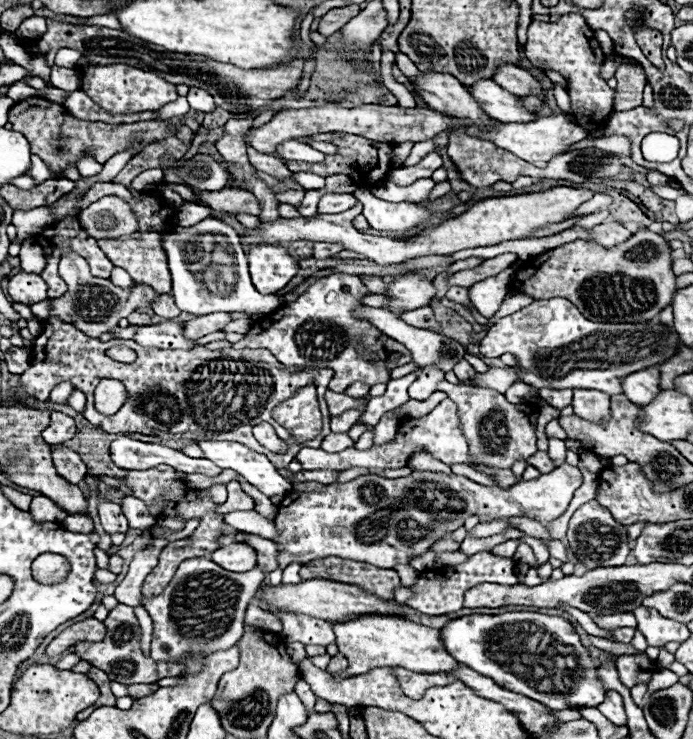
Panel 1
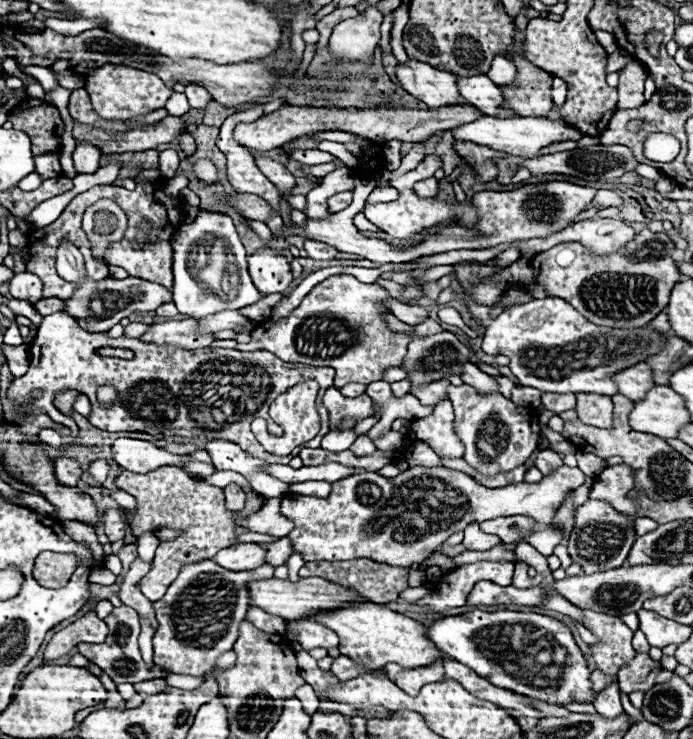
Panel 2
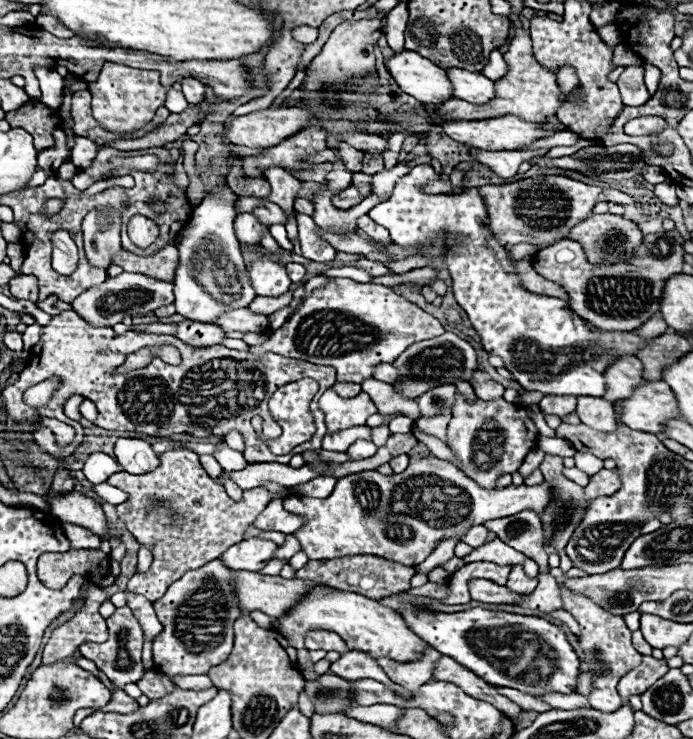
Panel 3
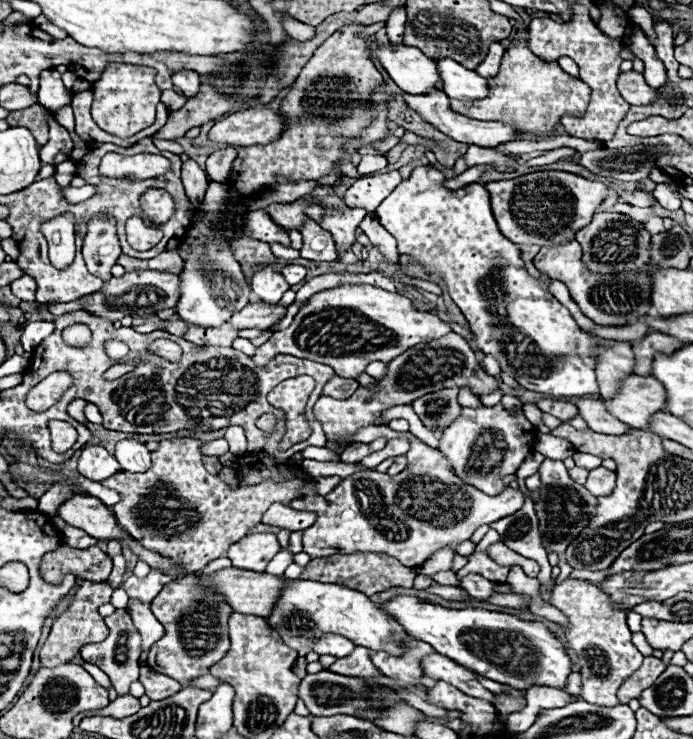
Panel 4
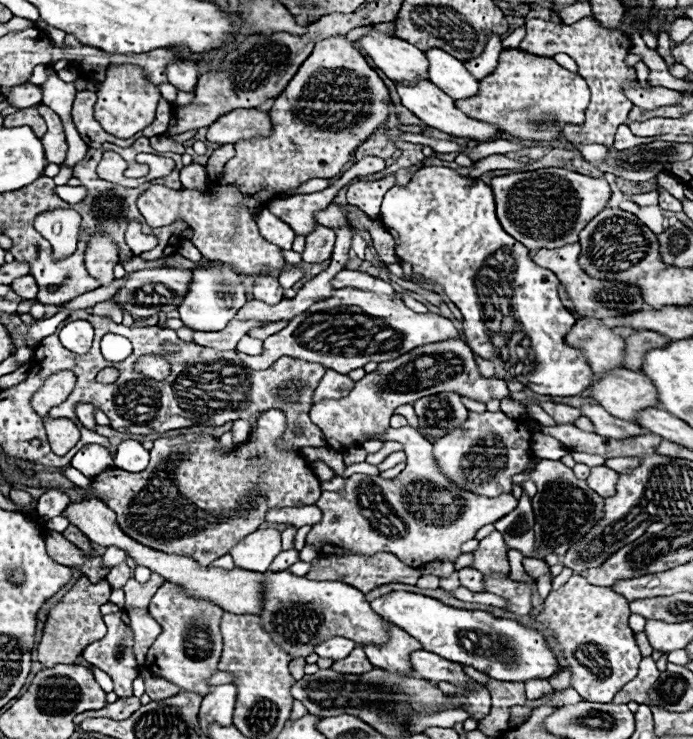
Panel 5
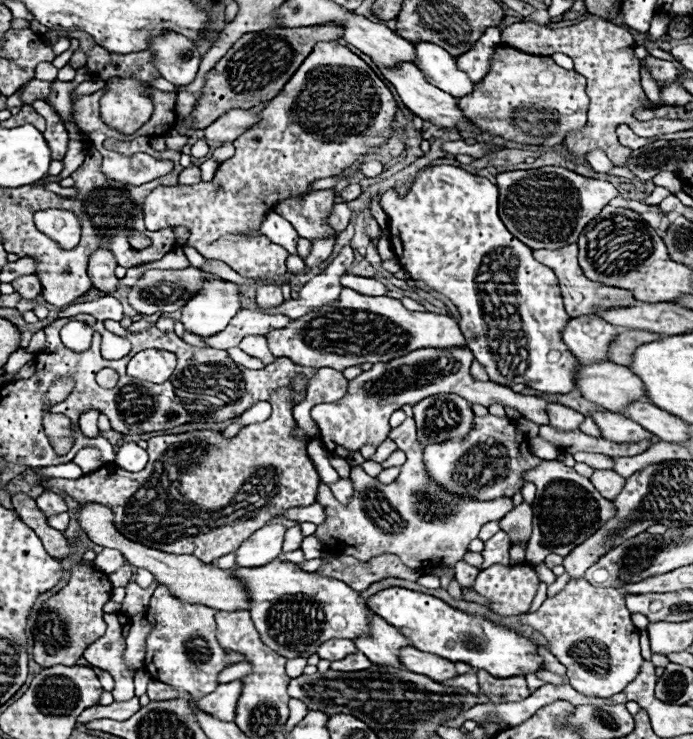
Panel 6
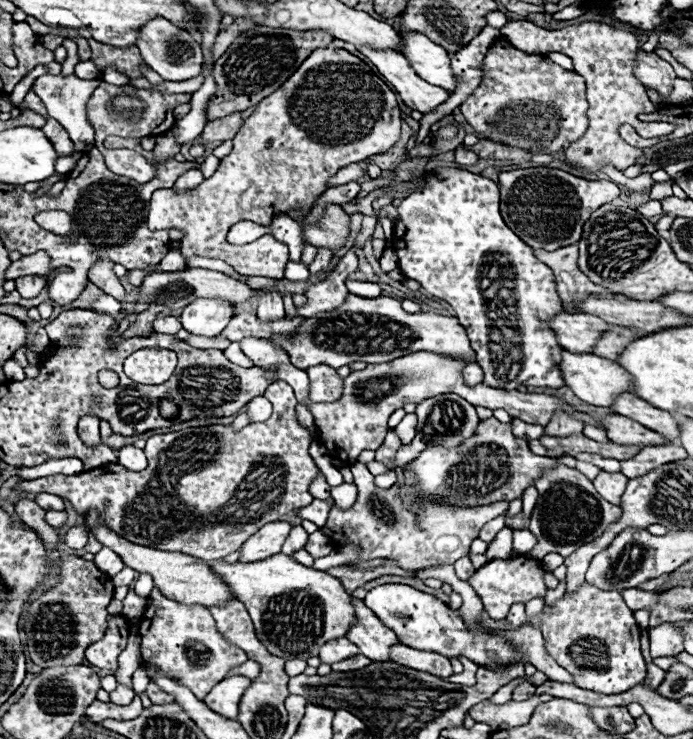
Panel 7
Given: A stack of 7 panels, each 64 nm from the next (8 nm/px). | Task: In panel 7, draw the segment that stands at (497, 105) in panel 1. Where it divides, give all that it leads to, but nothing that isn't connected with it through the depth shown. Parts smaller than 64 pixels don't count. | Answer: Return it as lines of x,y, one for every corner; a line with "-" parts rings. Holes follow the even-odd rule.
418,32
400,34
400,42
404,58
410,62
418,76
434,86
442,86
444,90
454,92
456,78
450,70
450,56
444,48
432,44
424,34

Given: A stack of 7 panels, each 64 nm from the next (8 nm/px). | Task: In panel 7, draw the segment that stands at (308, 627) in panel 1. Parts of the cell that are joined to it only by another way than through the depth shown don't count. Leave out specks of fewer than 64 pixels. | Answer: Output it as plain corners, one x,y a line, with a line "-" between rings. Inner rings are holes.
336,638
336,640
330,640
330,642
326,642
322,648
320,648
320,660
324,662
324,664
336,664
336,662
340,662
340,660
346,660
346,658
350,658
350,656
356,656
360,650
358,650
358,646
354,644
354,642
350,642
350,640
346,640
346,638

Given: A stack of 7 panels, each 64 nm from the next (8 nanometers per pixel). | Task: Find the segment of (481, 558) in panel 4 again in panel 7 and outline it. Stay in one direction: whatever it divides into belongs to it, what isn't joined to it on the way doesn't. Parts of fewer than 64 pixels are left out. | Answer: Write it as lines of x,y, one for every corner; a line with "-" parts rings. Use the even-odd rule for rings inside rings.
502,528
496,538
490,542
486,556
488,560
496,560
496,558
510,558
512,554
512,530
510,528

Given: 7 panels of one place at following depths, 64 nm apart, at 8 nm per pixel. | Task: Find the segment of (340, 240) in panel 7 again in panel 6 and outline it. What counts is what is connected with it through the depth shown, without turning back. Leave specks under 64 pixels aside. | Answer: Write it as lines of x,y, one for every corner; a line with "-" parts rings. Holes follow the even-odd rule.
316,190
312,196
302,196
302,200
286,200
282,202
276,212
282,214
302,238
308,240
324,240
328,236
336,236
338,232
326,222
332,214
334,198
332,190

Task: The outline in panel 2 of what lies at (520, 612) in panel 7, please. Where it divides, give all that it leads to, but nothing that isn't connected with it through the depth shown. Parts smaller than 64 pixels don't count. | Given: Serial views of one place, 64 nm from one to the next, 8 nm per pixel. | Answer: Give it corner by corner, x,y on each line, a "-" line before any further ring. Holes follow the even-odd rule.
582,608
582,614
584,626
598,638
596,644
588,646
592,650
594,668
616,676
618,670
636,656
636,650
632,648
632,630
618,616
588,608
-
612,682
604,690
600,690
592,704
594,704
596,712
602,716
618,716
618,712
622,712
622,704
620,704
620,690
618,690
616,682

